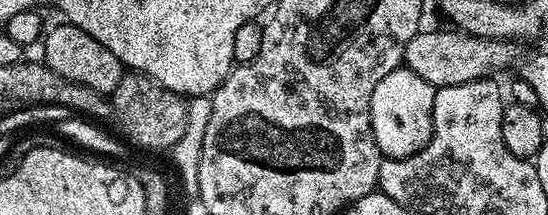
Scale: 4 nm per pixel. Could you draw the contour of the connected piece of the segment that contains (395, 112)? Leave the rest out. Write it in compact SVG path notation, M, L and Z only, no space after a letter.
M406 67L383 75L371 95L369 118L375 143L385 157L410 157L429 142L433 134L433 104L437 89Z

